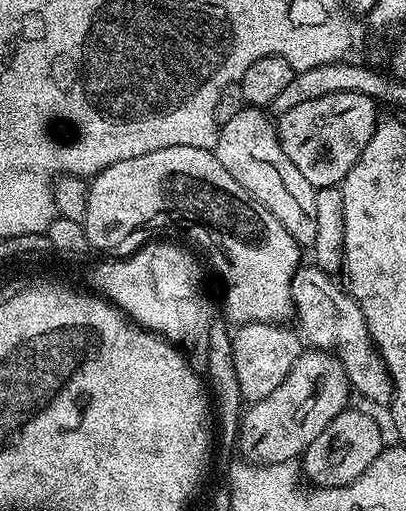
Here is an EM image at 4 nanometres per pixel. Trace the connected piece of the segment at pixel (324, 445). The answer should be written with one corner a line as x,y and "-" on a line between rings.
346,409
337,414
335,421
331,421
311,445
307,445
299,467
304,478
314,487
342,487
358,479
363,469
379,457
386,443
380,425
367,412

